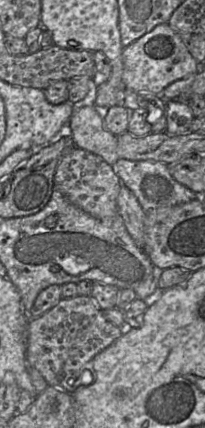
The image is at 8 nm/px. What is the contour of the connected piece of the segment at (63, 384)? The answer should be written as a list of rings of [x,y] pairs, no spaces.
[[[77,295],[62,298],[53,308],[38,318],[30,319],[27,326],[26,359],[29,367],[37,369],[48,385],[72,393],[81,384],[84,365],[100,351],[111,345],[123,333],[122,328],[105,319],[102,310],[91,296]]]

